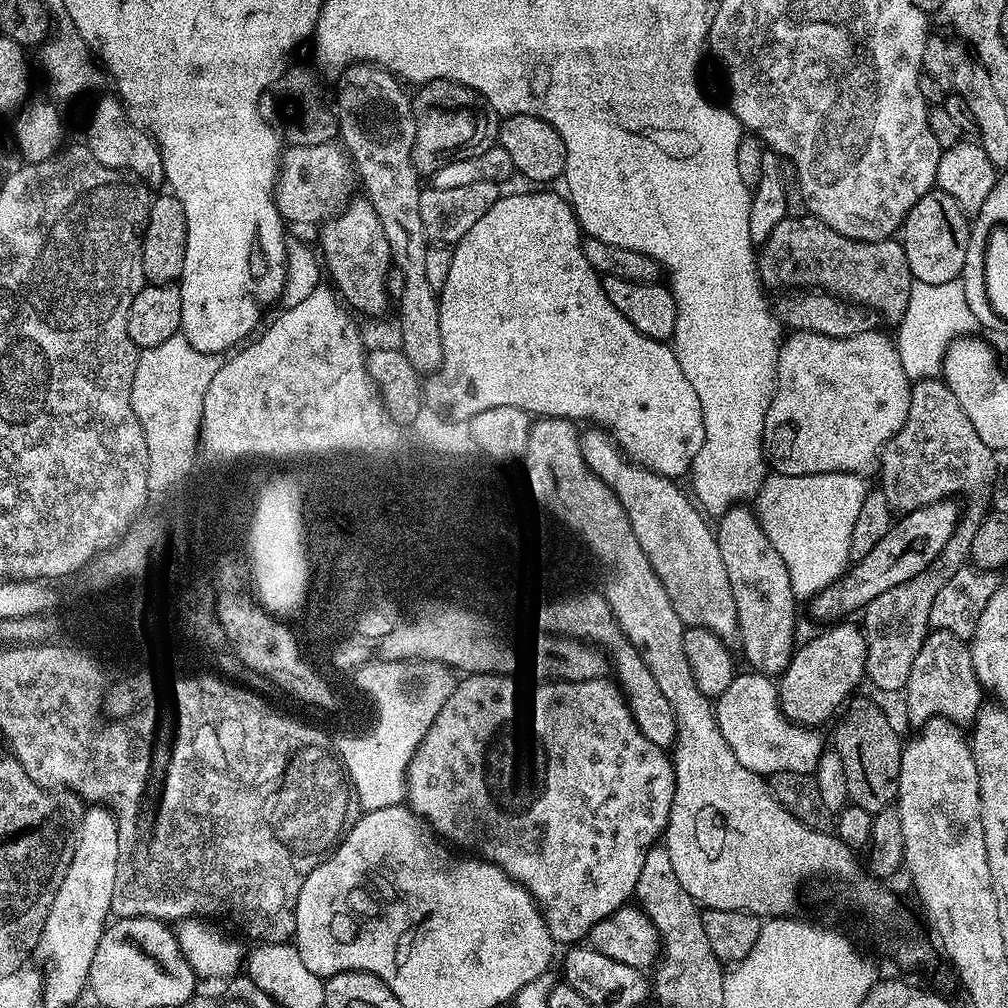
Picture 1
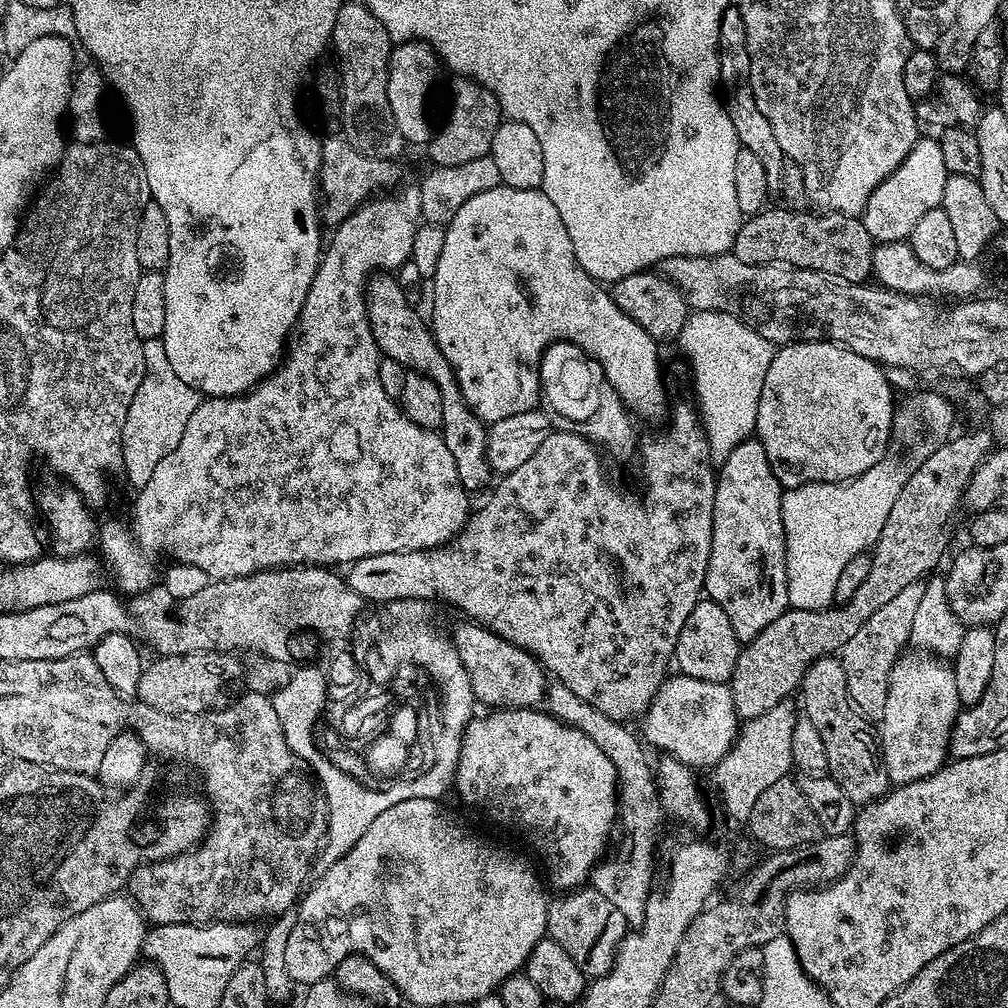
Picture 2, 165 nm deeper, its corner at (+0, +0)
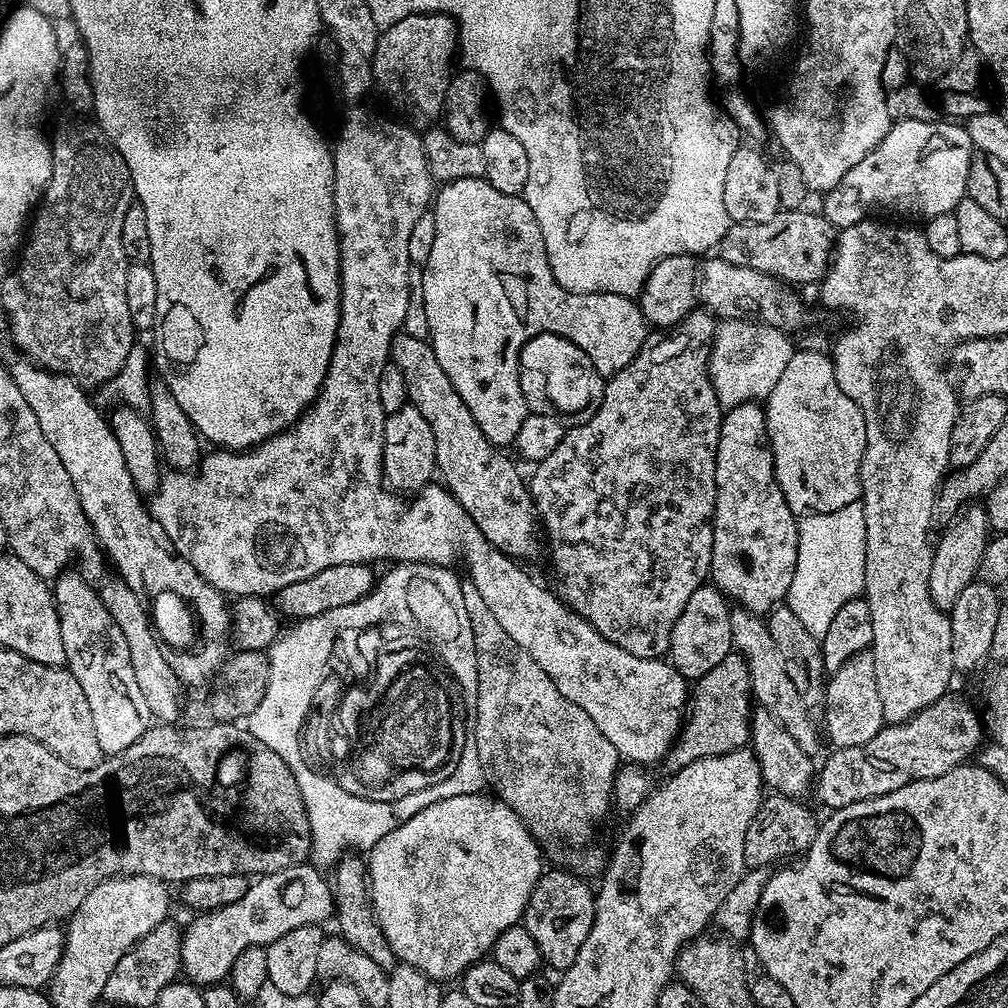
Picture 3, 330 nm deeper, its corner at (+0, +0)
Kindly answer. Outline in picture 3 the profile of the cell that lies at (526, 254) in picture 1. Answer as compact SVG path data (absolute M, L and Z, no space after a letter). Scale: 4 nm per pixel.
M462 178L461 180L449 180L443 185L444 188L435 193L434 196L434 246L431 247L430 256L422 265L424 273L422 274L423 293L425 294L425 306L426 317L429 319L429 334L427 339L430 341L435 356L438 358L439 364L442 366L442 370L446 370L446 378L450 378L450 382L454 386L454 390L458 390L458 394L462 394L462 402L466 402L466 406L470 406L470 414L474 414L474 422L478 422L478 426L482 426L482 434L486 434L486 438L491 444L497 446L505 446L504 444L511 445L516 439L518 430L522 426L522 422L530 414L528 407L528 401L524 399L524 384L522 383L522 373L520 370L520 355L522 350L526 346L526 342L530 342L530 338L534 338L538 334L543 332L552 332L556 336L566 338L570 342L574 342L574 346L578 346L587 356L590 358L590 362L594 366L594 370L598 370L600 375L607 378L613 376L618 370L622 370L626 365L634 359L638 354L638 350L642 346L642 342L648 336L650 331L650 325L647 320L644 319L642 310L639 303L631 296L619 296L618 294L610 294L609 292L567 292L563 286L554 278L554 274L550 270L550 262L548 261L548 255L544 253L544 239L542 238L542 230L538 226L538 218L534 218L534 210L530 210L530 206L525 202L523 195L511 196L510 194L502 194L502 190L494 190L494 186L490 186L488 181L483 178Z

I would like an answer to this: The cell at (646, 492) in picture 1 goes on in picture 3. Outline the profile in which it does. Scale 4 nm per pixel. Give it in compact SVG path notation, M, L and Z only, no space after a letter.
M543 332L526 346L520 355L521 373L536 376L534 385L524 384L524 399L528 407L537 416L556 416L561 424L571 426L588 420L598 408L604 393L605 377L590 362L590 358L574 342L556 336L552 332Z

